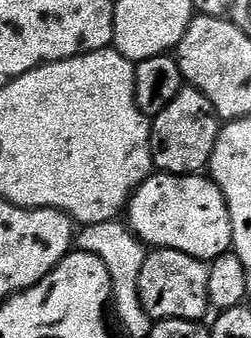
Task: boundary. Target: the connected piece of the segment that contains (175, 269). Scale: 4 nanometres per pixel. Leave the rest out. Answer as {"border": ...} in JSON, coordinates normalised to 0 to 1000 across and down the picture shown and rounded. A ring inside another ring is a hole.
{"border":[[[606,737],[562,793],[554,873],[578,923],[610,947],[701,941],[789,953],[833,929],[833,784],[701,740]]]}

